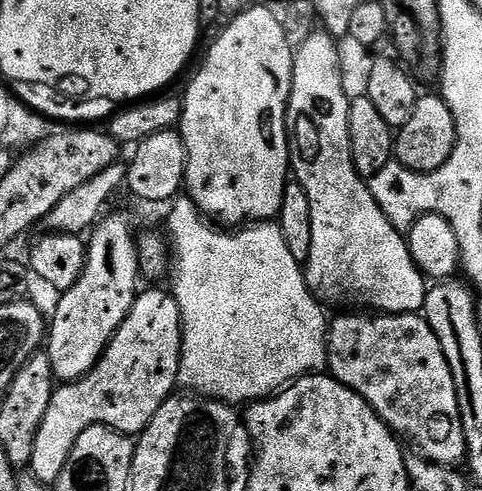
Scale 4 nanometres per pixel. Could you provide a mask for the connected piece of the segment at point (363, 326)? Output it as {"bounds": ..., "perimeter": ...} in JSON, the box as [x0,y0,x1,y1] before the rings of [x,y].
{"bounds":[325,312,465,468],"perimeter":[[[373,312],[345,313],[349,314],[339,315],[334,322],[332,319],[327,326],[325,343],[327,344],[328,373],[335,380],[339,380],[339,384],[351,388],[351,392],[363,396],[363,400],[367,400],[367,404],[384,420],[385,425],[388,426],[394,434],[404,439],[406,443],[409,441],[410,444],[413,445],[412,449],[420,454],[422,458],[428,458],[429,461],[434,462],[436,466],[444,466],[446,468],[460,467],[460,465],[465,462],[465,437],[463,436],[463,420],[459,420],[459,396],[455,392],[455,376],[451,376],[451,364],[447,364],[447,356],[443,356],[443,344],[439,344],[439,336],[435,336],[435,332],[431,328],[429,321],[420,313],[381,314],[380,316]]]}

